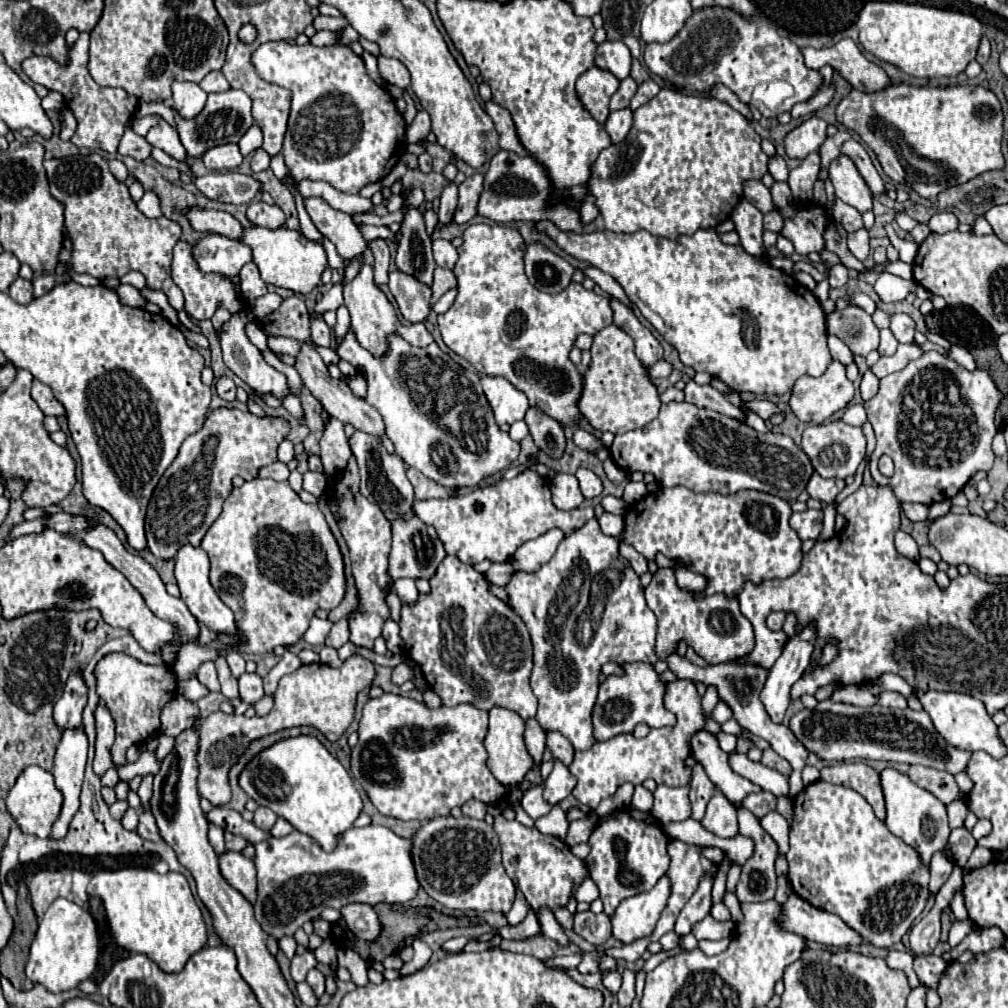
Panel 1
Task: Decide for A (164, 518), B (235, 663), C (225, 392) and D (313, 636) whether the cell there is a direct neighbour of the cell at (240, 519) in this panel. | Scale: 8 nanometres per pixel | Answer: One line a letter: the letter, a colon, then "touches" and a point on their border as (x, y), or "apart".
A: touches (216, 517)
B: touches (240, 652)
C: apart
D: touches (306, 629)

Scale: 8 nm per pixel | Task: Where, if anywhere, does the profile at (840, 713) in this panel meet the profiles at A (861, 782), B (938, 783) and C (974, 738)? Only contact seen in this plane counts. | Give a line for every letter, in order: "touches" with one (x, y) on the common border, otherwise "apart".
A: touches (849, 761)
B: touches (933, 768)
C: touches (940, 734)

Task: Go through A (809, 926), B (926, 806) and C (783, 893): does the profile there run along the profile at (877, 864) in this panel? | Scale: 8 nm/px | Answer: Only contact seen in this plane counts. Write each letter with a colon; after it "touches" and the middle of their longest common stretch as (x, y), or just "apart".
A: touches (834, 914)
B: touches (906, 843)
C: touches (789, 884)

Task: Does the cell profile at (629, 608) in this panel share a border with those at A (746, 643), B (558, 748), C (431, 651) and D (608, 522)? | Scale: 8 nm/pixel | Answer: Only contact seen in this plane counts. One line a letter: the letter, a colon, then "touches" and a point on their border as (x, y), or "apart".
A: touches (656, 623)
B: touches (563, 736)
C: touches (532, 653)
D: touches (603, 532)

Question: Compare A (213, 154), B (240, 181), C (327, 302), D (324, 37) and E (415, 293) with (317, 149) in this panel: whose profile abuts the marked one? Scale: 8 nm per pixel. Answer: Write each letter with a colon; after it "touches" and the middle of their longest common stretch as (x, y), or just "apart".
A: apart
B: apart
C: apart
D: touches (322, 46)
E: apart

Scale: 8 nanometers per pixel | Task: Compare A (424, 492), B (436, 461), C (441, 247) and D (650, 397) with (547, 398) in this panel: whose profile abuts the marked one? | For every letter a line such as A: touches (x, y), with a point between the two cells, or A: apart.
A: apart
B: touches (475, 369)
C: touches (457, 259)
D: touches (579, 397)

